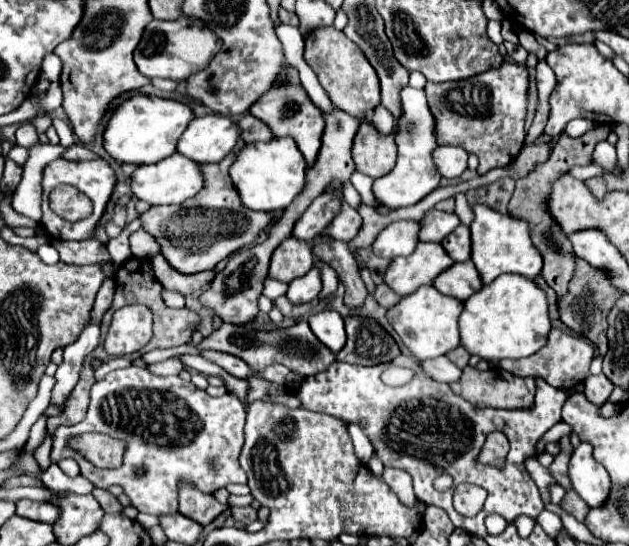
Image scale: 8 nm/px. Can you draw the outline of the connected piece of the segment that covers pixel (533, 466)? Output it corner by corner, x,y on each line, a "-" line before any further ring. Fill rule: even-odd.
536,458
526,462
526,470
530,472
530,476
534,478
534,482
538,484
538,489
544,504
550,502
550,486
556,484
556,480
552,478
552,474
548,472
548,468
544,468

